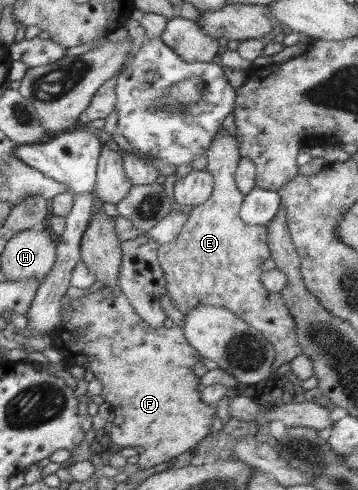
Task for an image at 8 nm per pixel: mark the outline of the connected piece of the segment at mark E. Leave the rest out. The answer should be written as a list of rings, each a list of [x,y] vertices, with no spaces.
[[[221,128],[212,141],[212,147],[208,149],[206,159],[208,167],[205,171],[212,175],[214,181],[212,197],[206,203],[194,206],[190,217],[186,220],[176,239],[165,245],[160,245],[157,251],[159,265],[165,278],[166,294],[184,315],[190,308],[201,305],[225,307],[232,311],[236,317],[248,323],[250,327],[262,331],[269,343],[273,343],[275,346],[276,355],[273,367],[277,369],[283,363],[302,354],[304,349],[301,349],[296,341],[294,318],[288,311],[284,298],[280,292],[268,291],[262,286],[264,272],[261,265],[271,257],[267,242],[268,234],[265,226],[252,225],[240,218],[240,209],[242,209],[245,196],[237,188],[234,178],[240,162],[236,139]]]

